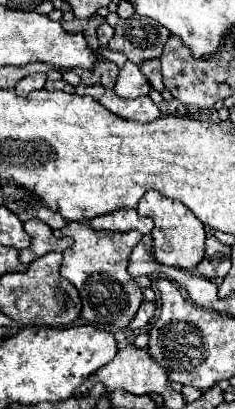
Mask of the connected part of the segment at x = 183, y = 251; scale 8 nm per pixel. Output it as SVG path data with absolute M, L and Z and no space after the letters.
M149 190L139 200L137 212L141 216L149 216L155 222L151 236L155 242L153 252L155 252L157 262L177 266L183 270L191 270L203 260L203 256L205 256L205 226L193 216L193 212L189 212L189 208L185 204L181 204L177 200L167 200L165 196Z

